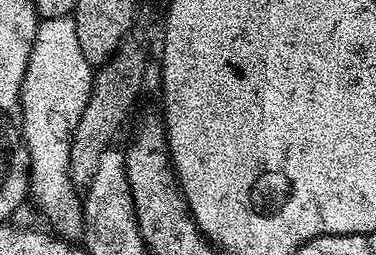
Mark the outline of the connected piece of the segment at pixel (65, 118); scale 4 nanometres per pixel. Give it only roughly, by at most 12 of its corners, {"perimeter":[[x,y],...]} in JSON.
{"perimeter":[[72,16],[37,23],[21,84],[29,191],[83,233],[69,143],[95,69]]}

